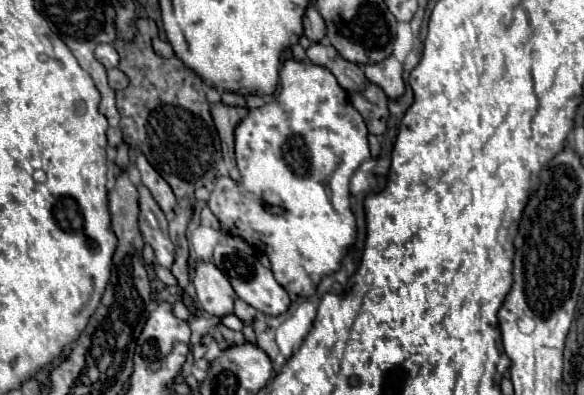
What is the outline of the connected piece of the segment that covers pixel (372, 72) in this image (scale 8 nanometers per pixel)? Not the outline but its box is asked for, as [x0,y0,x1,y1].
[364,55,404,99]

